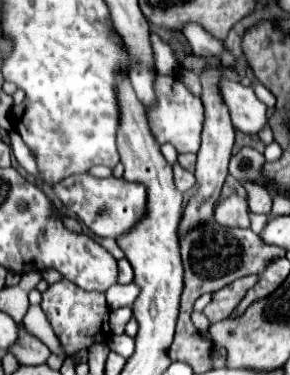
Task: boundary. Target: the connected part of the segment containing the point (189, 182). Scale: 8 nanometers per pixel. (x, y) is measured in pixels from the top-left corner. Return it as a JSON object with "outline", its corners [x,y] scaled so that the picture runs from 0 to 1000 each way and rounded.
{"outline":[[[614,435],[600,440],[600,493],[614,509],[641,515],[641,509],[662,509],[676,499],[676,472],[648,456],[634,456]]]}

